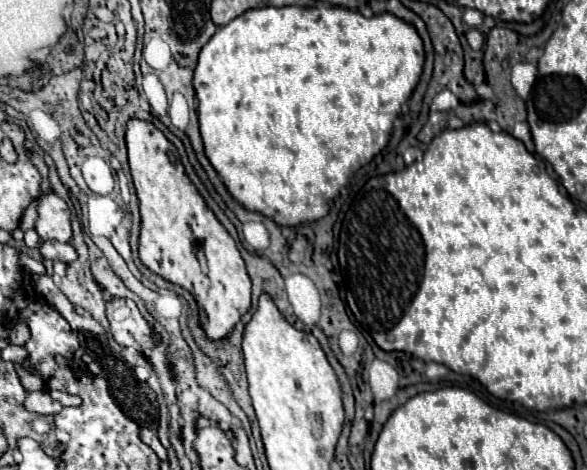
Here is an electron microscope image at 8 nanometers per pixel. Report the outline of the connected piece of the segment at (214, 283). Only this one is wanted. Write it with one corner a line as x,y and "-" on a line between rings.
129,119
127,149
141,203
141,261
163,279
191,291
201,307
203,329
211,339
223,339
251,307
251,279
233,237
187,177
175,145
153,123

